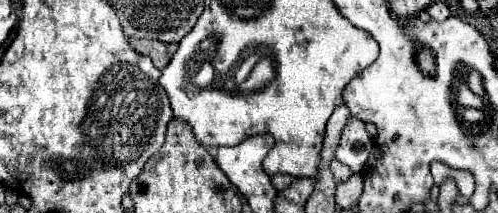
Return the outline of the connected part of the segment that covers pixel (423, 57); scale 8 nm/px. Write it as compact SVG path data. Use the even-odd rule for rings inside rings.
M423 50L421 54L417 54L417 58L419 58L419 68L423 72L427 72L427 74L435 72L435 60L433 60L433 56L431 56L429 50Z

